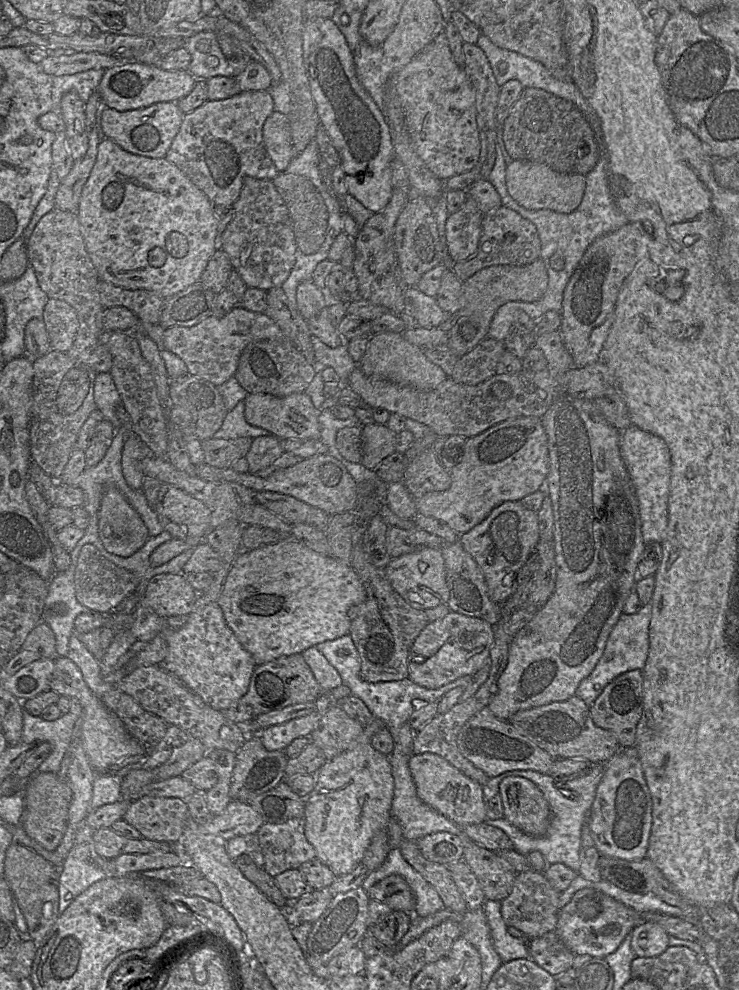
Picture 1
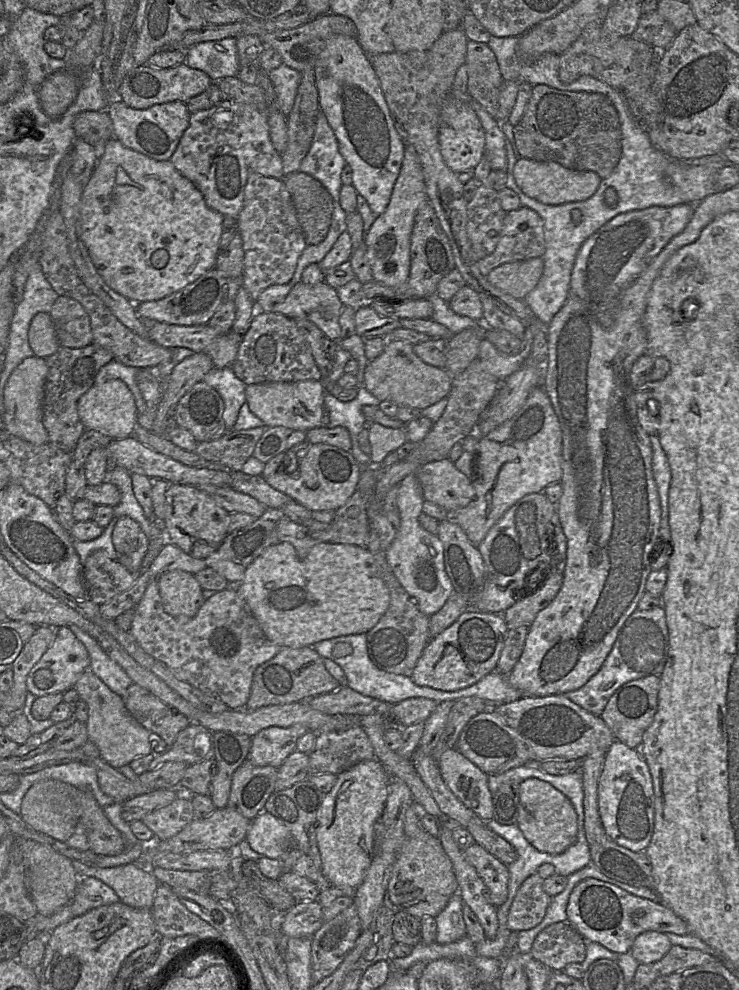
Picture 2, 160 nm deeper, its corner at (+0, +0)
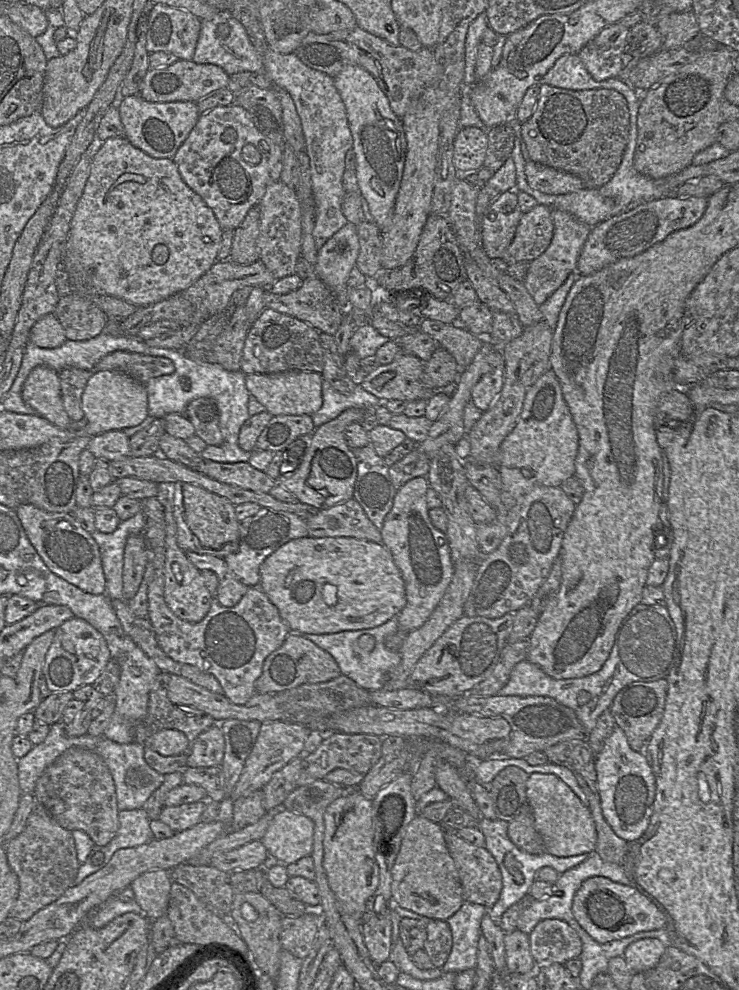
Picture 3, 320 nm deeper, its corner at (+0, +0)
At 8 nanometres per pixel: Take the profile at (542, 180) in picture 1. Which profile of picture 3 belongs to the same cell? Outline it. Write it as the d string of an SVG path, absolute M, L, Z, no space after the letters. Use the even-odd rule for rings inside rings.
M532 161L526 162L525 175L531 189L545 194L568 194L585 188L579 177Z

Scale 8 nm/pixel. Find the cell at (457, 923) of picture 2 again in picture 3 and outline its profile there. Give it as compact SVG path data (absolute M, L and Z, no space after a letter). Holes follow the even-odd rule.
M464 901L460 909L446 920L452 932L453 944L449 957L442 967L444 972L459 973L476 968L478 942L482 935L481 921L488 913L489 909L484 906Z

